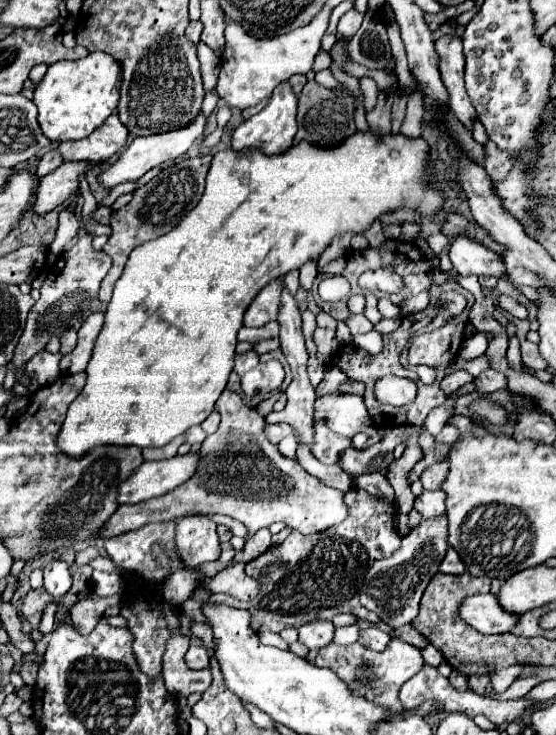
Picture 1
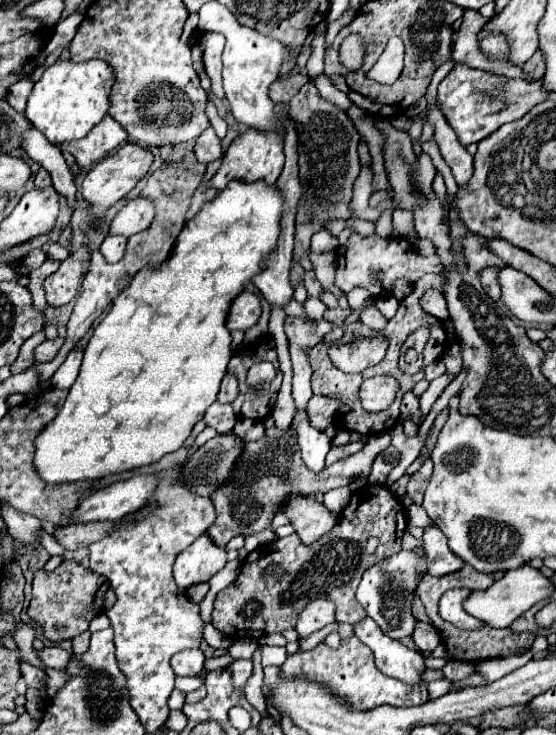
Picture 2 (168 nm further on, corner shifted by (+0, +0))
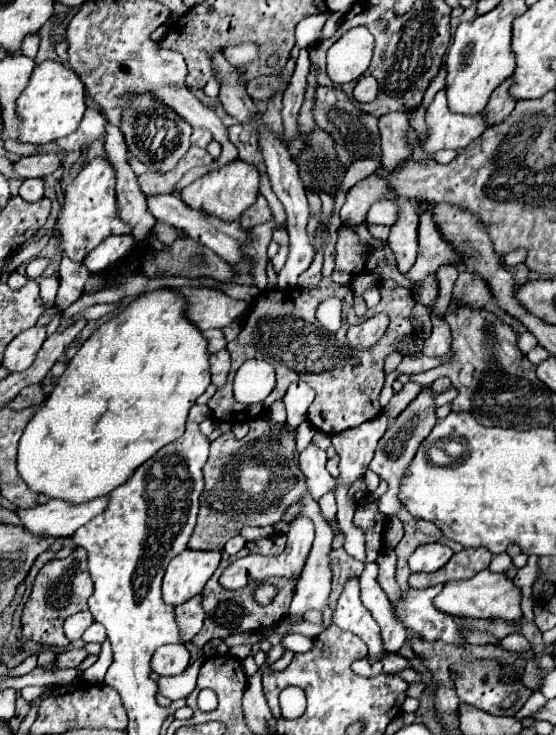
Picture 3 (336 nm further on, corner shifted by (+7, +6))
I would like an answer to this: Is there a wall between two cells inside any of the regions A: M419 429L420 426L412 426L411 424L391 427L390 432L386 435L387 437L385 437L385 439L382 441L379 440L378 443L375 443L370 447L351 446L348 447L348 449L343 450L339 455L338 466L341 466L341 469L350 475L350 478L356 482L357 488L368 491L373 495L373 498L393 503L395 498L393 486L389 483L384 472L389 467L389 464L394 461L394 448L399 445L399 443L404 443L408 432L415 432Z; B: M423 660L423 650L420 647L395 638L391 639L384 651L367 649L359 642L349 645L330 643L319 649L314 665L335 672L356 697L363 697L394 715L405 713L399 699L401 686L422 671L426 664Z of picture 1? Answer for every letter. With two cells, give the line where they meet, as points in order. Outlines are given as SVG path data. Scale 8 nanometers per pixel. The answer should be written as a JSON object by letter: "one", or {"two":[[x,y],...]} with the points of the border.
{"A":{"two":[[383,474],[379,471],[374,471],[358,474],[353,479]]},"B":"one"}

